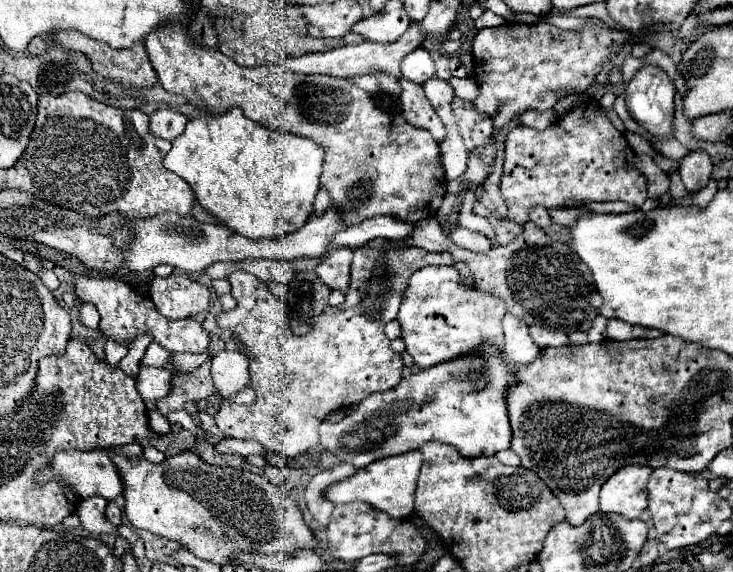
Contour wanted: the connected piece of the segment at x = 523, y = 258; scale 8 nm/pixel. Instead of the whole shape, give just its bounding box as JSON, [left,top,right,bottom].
[452,222,602,332]

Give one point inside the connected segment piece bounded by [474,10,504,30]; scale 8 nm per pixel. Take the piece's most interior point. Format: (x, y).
(488, 19)

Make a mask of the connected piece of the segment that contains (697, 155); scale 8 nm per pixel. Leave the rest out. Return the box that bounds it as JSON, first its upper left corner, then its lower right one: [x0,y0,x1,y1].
[678,150,712,192]

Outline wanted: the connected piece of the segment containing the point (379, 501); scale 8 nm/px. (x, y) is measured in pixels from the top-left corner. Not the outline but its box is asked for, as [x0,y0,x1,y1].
[326,452,422,518]

